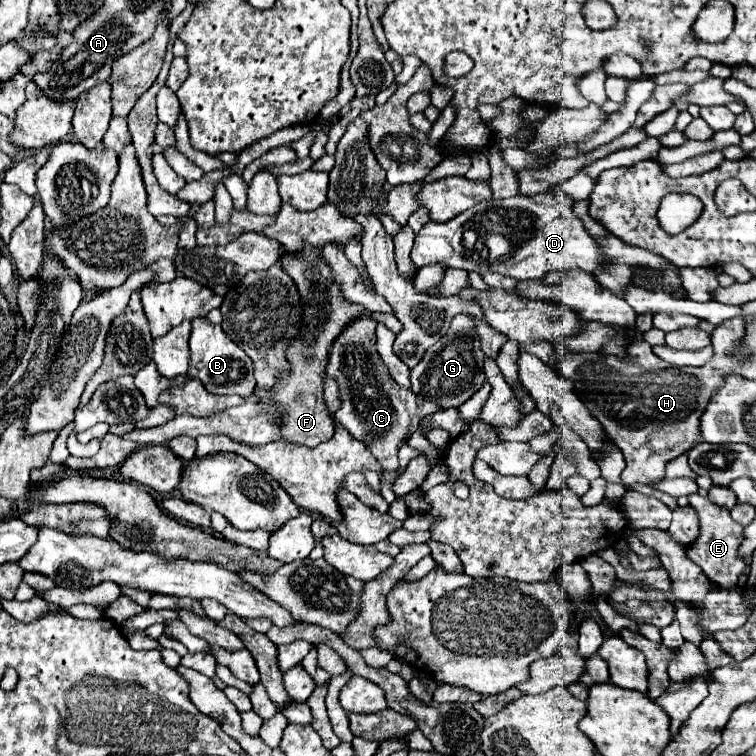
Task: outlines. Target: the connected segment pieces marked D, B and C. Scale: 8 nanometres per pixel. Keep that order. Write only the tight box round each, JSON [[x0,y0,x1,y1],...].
[[411,192,611,280],[187,318,255,398],[327,314,439,470]]

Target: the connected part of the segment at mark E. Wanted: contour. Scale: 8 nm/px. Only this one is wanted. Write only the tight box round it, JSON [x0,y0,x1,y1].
[686,494,749,590]

